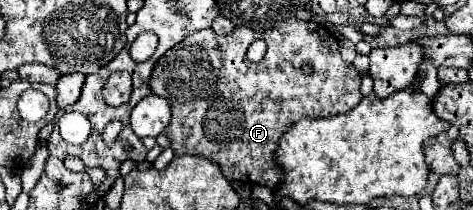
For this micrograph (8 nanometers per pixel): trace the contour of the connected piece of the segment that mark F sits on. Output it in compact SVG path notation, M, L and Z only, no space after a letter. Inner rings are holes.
M294 18L266 32L256 32L240 24L228 36L218 36L210 28L190 34L156 62L150 76L150 92L166 98L172 108L172 118L164 134L168 136L170 148L176 156L204 156L218 164L222 174L230 182L252 182L278 188L284 180L284 172L276 162L276 148L280 144L282 134L286 134L300 118L326 118L352 110L362 100L360 82L362 80L356 68L342 60L338 50L338 38L328 28L316 22L304 22ZM258 38L268 44L268 52L258 64L254 64L248 62L246 50ZM308 62L312 66L312 72L304 74L302 68Z

